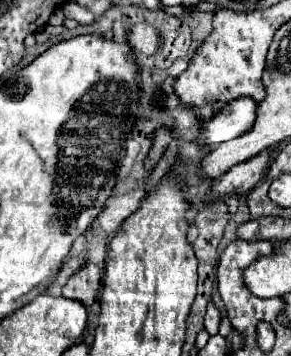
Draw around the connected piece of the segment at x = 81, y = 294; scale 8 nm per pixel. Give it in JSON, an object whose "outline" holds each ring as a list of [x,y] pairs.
{"outline":[[[88,263],[84,269],[80,269],[78,273],[74,273],[68,283],[62,289],[62,295],[66,299],[76,299],[76,301],[84,301],[86,309],[88,309],[88,325],[86,331],[90,329],[92,323],[92,305],[98,301],[98,293],[100,293],[100,267],[94,263]]]}

